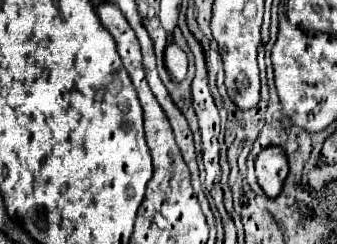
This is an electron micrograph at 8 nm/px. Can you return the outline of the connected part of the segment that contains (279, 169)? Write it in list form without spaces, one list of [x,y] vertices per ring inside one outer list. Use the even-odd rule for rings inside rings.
[[[275,144],[267,146],[255,158],[255,170],[257,170],[257,180],[259,180],[261,188],[265,190],[265,194],[271,198],[279,196],[279,192],[283,188],[283,180],[289,170],[285,150]]]

